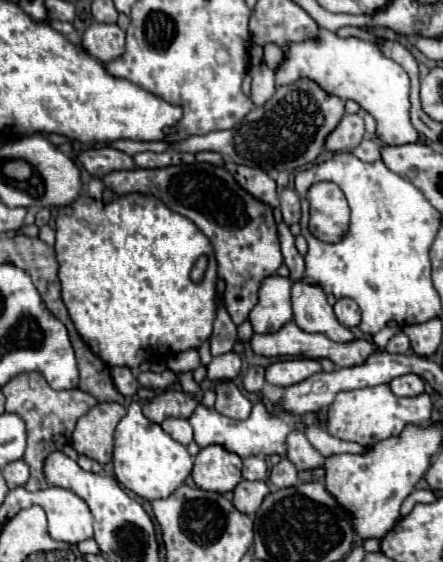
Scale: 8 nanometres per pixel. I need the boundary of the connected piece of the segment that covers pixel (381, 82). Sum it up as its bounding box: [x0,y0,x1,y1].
[276,34,418,144]

